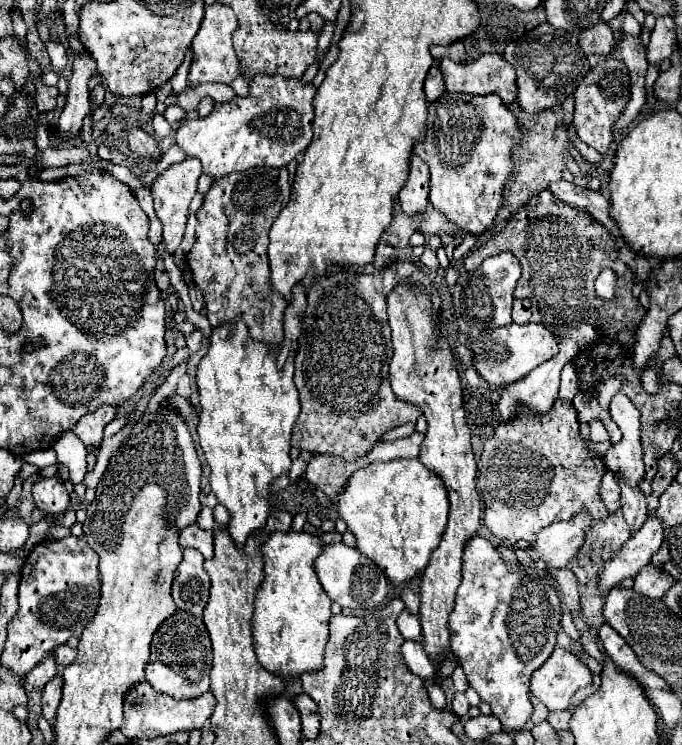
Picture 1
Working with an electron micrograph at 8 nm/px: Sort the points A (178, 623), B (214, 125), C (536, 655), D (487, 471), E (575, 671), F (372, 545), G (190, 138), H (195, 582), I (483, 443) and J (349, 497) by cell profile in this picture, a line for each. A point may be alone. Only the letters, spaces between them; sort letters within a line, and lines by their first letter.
A
B G
C
D I
E
F J
H

